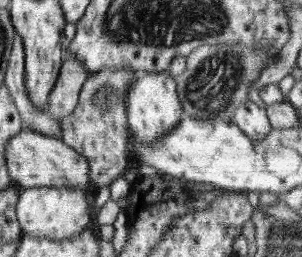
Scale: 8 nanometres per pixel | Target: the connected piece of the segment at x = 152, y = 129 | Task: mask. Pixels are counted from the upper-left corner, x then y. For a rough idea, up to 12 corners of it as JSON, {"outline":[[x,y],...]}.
{"outline":[[137,72],[125,103],[133,137],[154,146],[184,116],[175,77]]}

